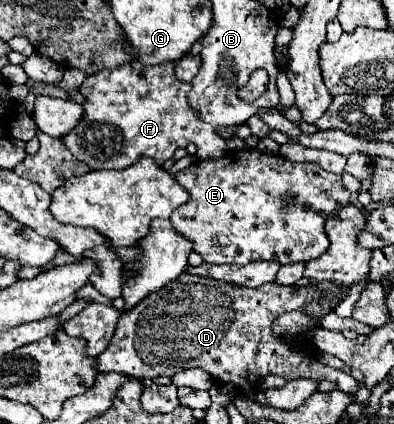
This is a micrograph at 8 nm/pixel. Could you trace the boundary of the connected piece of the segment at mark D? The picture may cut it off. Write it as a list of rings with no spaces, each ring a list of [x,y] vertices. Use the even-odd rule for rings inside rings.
[[[183,272],[165,288],[147,294],[137,306],[125,310],[117,322],[117,330],[109,348],[97,356],[99,372],[123,372],[131,378],[175,376],[181,370],[201,368],[219,384],[231,384],[243,394],[253,392],[267,374],[283,376],[285,380],[311,378],[329,380],[343,392],[357,392],[359,382],[343,370],[329,368],[317,360],[317,350],[293,342],[285,342],[273,332],[273,322],[289,312],[303,310],[309,302],[319,300],[323,292],[339,300],[347,288],[343,284],[321,282],[315,286],[283,286],[277,282],[261,288],[245,288],[225,284],[209,276]]]

